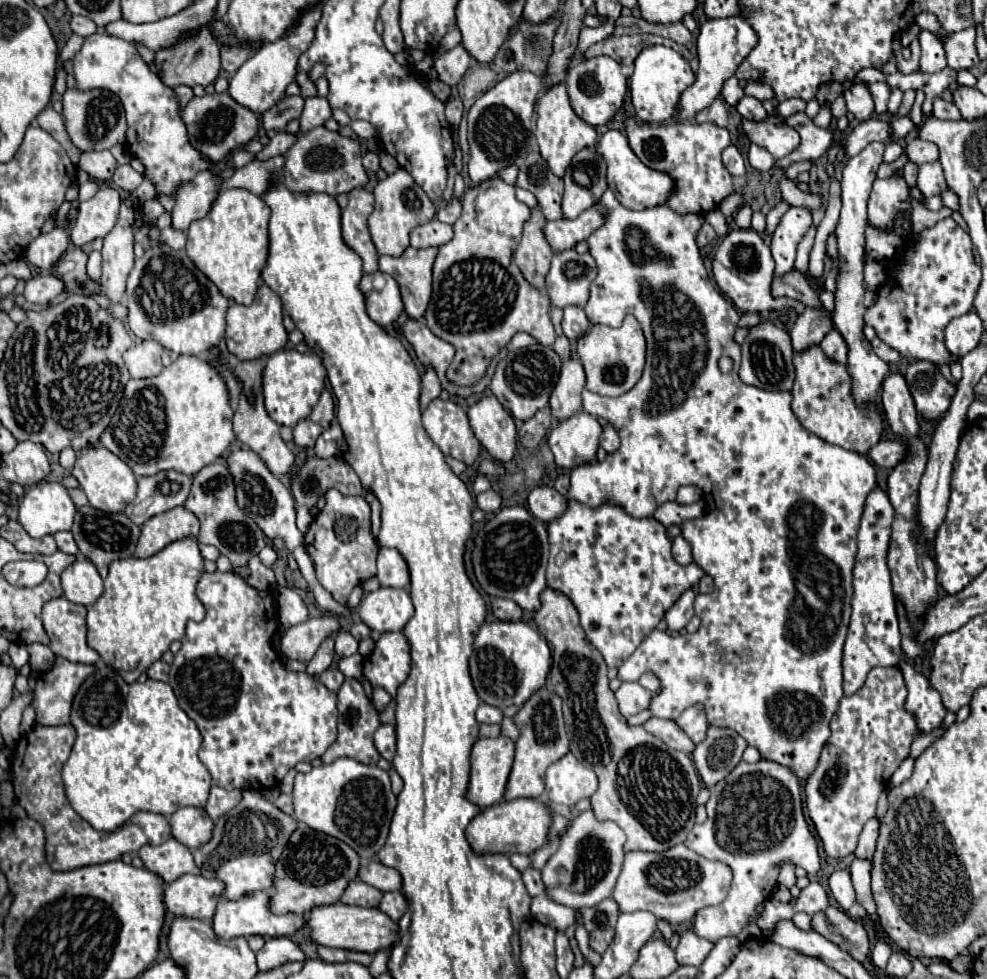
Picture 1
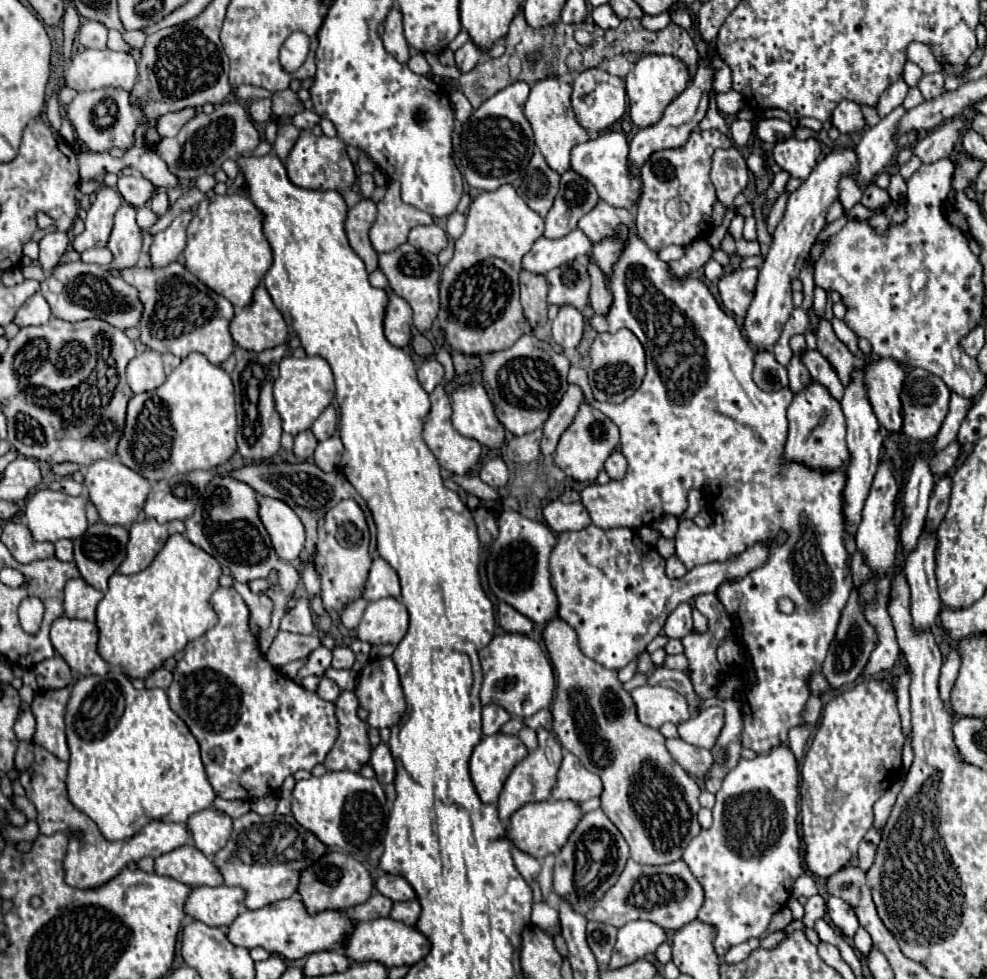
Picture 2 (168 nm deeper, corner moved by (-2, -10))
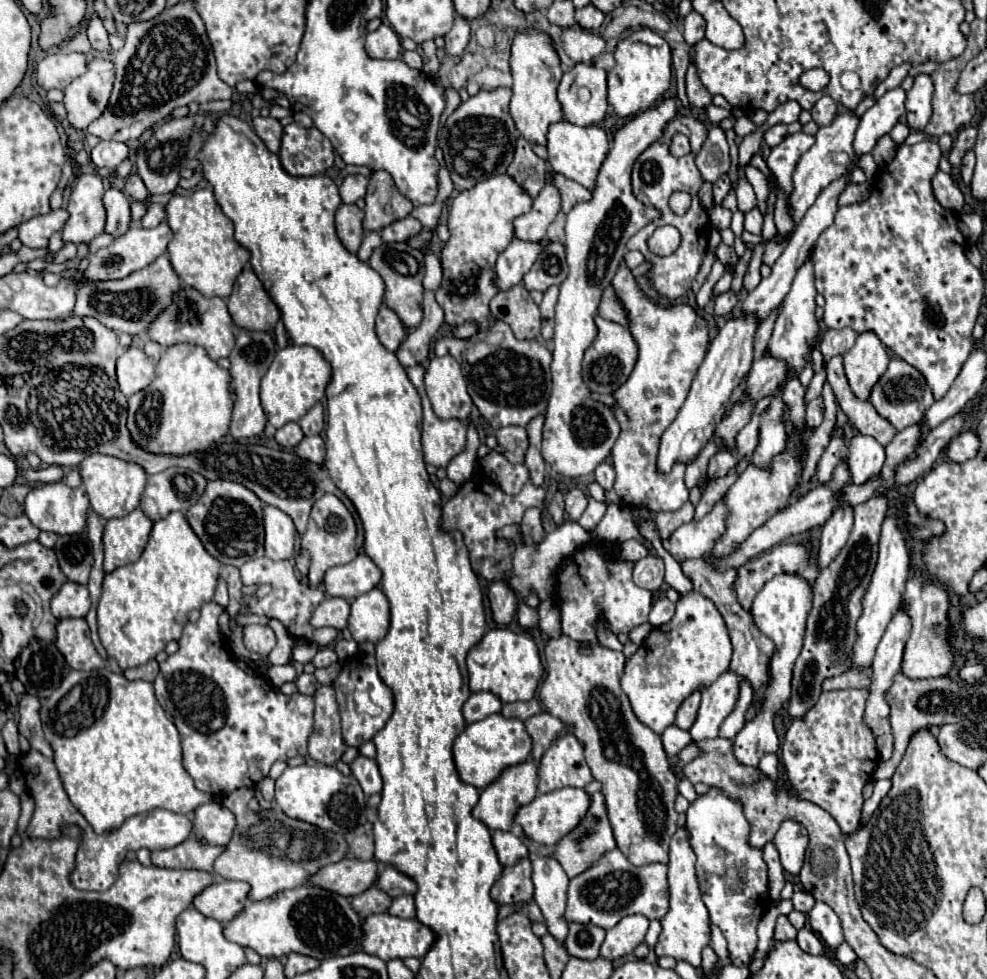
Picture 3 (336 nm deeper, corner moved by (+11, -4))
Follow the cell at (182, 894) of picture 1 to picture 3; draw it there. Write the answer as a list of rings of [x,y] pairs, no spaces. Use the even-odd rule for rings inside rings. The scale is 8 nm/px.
[[[217,881],[209,887],[205,887],[195,899],[193,907],[203,913],[205,917],[211,917],[225,925],[235,915],[241,913],[249,893],[249,883],[245,881]]]

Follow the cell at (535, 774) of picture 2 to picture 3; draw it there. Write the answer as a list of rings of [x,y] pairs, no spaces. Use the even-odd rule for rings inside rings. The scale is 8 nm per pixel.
[[[527,759],[523,763],[511,765],[511,767],[503,769],[503,773],[481,791],[481,797],[479,797],[477,807],[473,809],[473,815],[479,821],[483,821],[491,831],[495,831],[495,829],[507,831],[513,825],[517,807],[533,801],[533,797],[537,795],[537,783],[539,783],[539,761]]]

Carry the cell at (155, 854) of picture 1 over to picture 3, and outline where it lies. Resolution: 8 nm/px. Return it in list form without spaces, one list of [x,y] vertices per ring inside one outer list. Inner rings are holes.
[[[195,837],[185,839],[183,843],[171,847],[171,849],[161,849],[151,853],[151,861],[157,867],[167,867],[167,869],[199,869],[199,871],[213,871],[213,861],[221,855],[223,847],[211,847],[199,843]]]

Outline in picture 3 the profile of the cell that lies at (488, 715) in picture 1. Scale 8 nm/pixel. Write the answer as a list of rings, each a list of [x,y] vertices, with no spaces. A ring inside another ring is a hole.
[[[471,693],[471,697],[463,705],[463,715],[469,725],[499,711],[501,711],[501,701],[493,693]]]

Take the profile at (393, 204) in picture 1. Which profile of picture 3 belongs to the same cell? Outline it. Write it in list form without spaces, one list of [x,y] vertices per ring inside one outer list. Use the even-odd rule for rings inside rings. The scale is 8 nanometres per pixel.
[[[375,171],[373,177],[369,179],[365,195],[363,229],[381,231],[389,227],[393,221],[411,215],[411,211],[413,211],[411,201],[397,191],[391,175],[387,171]]]

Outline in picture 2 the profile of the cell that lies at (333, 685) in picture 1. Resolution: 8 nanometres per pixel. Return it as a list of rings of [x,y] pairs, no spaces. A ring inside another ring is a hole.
[[[322,677],[316,693],[318,693],[318,697],[324,699],[324,701],[334,701],[334,699],[340,695],[340,689],[338,689],[338,685],[336,685],[334,681],[330,681],[328,677]]]

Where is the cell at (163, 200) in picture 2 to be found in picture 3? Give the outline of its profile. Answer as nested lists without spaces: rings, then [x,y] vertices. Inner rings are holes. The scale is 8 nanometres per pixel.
[[[149,203],[145,217],[141,219],[141,227],[155,227],[165,219],[165,207],[161,203]]]

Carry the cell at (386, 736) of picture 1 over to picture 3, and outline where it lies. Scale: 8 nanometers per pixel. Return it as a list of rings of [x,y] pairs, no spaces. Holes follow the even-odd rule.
[[[359,755],[351,763],[351,771],[353,771],[353,777],[361,783],[363,791],[365,791],[365,797],[369,797],[373,793],[381,793],[383,781],[381,781],[381,773],[377,769],[375,759],[369,759],[369,757]]]

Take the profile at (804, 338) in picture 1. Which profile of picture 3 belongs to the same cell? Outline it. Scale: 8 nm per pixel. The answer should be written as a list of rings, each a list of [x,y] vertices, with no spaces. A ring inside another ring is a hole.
[[[789,377],[789,381],[785,381],[785,385],[781,385],[781,399],[785,401],[785,405],[789,405],[791,421],[797,425],[797,429],[801,429],[805,423],[803,395],[805,395],[805,387],[801,385],[801,381],[797,377]]]

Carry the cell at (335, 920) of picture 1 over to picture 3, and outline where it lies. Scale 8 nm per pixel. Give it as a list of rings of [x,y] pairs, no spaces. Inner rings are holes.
[[[389,913],[369,915],[361,925],[361,949],[369,955],[377,955],[383,961],[405,959],[405,957],[423,957],[435,941],[435,935],[429,927],[421,925],[417,919],[399,919]]]

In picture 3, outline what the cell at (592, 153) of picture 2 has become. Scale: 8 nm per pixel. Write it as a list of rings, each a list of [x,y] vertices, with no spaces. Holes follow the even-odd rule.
[[[567,121],[553,123],[547,133],[547,151],[549,151],[549,165],[555,173],[565,175],[567,179],[577,181],[579,185],[593,191],[593,185],[597,185],[597,173],[601,169],[601,163],[609,151],[609,141],[605,129],[597,125],[579,127]]]

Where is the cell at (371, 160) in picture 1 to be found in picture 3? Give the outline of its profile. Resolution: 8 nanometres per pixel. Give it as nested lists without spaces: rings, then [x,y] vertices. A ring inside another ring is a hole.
[[[347,175],[339,187],[341,199],[345,203],[355,203],[357,199],[363,199],[367,189],[367,177],[363,175]]]

